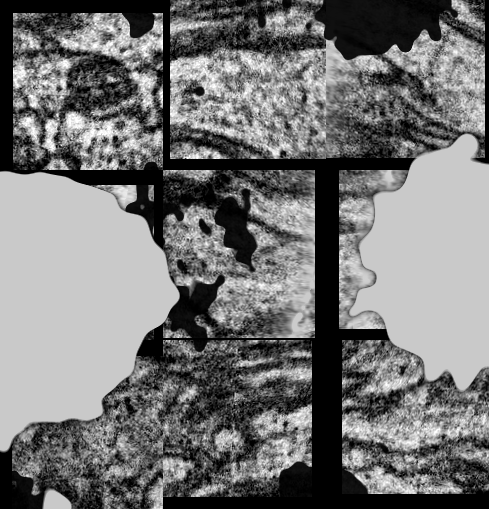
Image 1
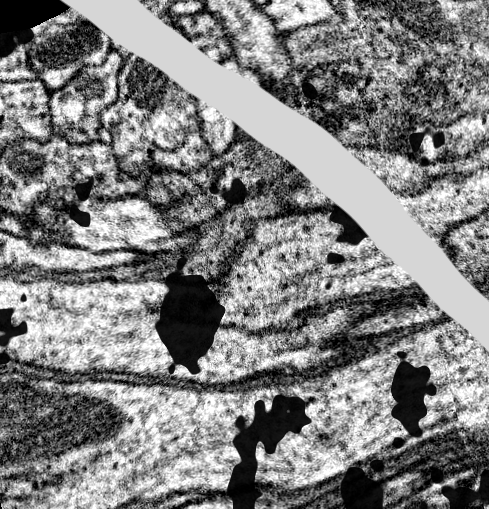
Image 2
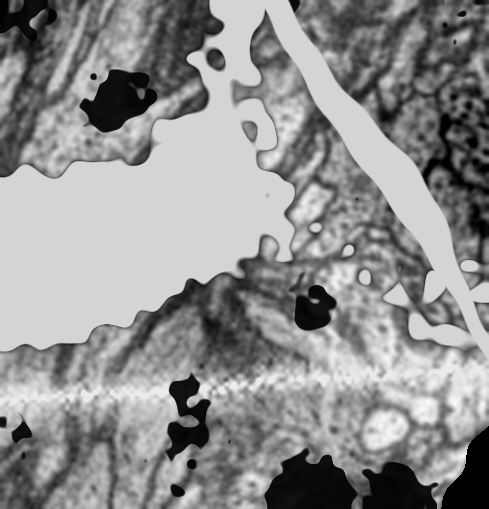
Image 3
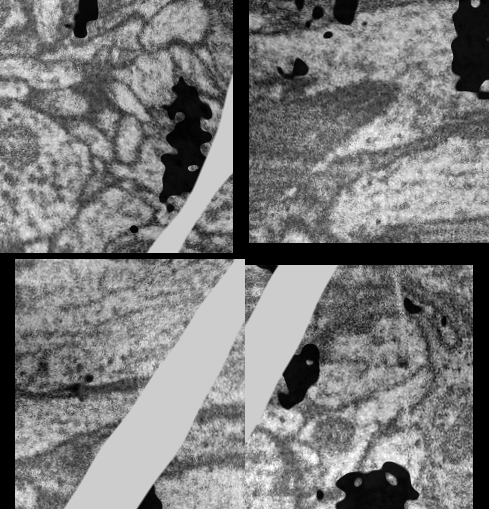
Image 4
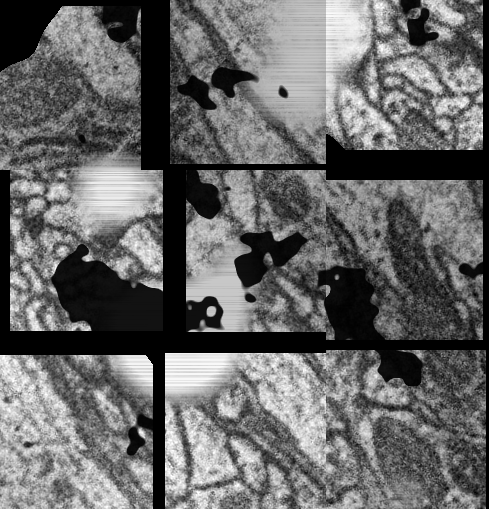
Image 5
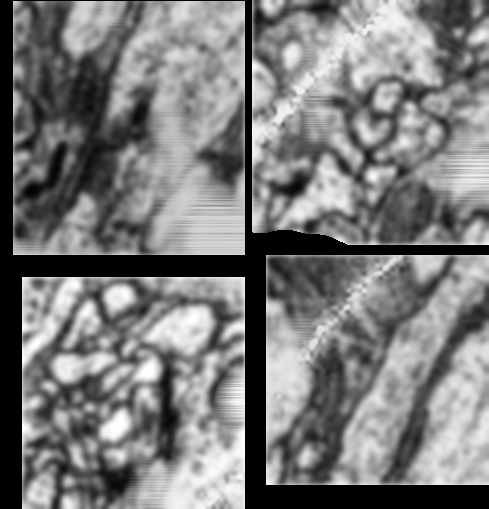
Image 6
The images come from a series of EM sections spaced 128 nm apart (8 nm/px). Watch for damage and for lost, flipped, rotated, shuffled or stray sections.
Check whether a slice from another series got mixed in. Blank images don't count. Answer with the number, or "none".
none

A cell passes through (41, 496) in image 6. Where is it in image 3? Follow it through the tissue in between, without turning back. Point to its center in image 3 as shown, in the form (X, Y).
(467, 396)

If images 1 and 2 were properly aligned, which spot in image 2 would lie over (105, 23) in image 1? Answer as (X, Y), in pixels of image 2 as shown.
(33, 217)

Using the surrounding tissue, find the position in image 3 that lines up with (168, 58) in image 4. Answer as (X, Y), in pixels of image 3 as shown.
(306, 251)

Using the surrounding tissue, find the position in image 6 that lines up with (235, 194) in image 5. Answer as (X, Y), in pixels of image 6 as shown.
(215, 343)

